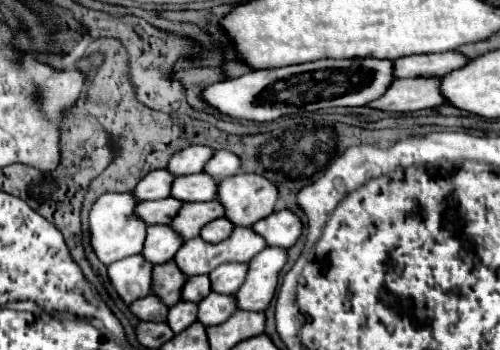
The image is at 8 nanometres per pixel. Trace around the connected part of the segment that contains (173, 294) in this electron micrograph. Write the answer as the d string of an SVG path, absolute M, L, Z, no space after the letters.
M174 261L156 265L152 269L152 293L166 305L172 307L180 301L182 287L186 283L184 273L174 265Z

